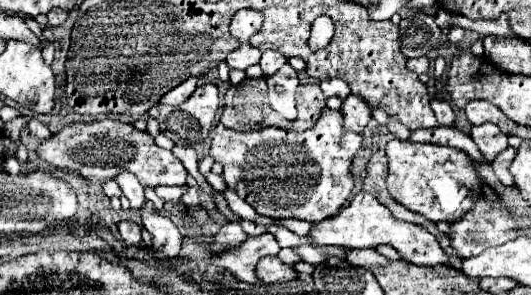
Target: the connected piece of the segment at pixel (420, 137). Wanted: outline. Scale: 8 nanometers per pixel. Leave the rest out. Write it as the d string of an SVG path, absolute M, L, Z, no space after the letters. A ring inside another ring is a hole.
M437 126L437 128L427 128L427 130L415 130L411 132L411 142L435 142L441 146L455 146L465 150L473 160L477 162L485 162L485 158L481 158L481 152L477 150L475 142L471 142L471 138L463 132L459 132L457 128L447 128L447 126Z

